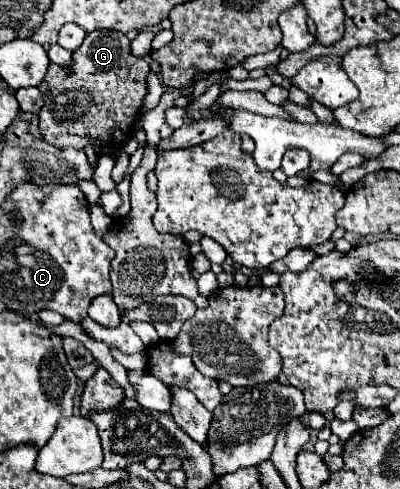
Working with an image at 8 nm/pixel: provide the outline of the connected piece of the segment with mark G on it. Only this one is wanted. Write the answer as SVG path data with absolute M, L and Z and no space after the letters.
M96 30L90 32L84 44L72 54L70 66L50 64L48 74L40 82L40 92L44 96L44 106L38 112L40 132L46 142L54 146L76 146L84 148L90 138L100 138L104 142L124 142L132 138L134 124L142 112L142 98L146 96L146 76L150 74L150 64L144 58L136 58L130 52L130 40L126 34L116 30Z

